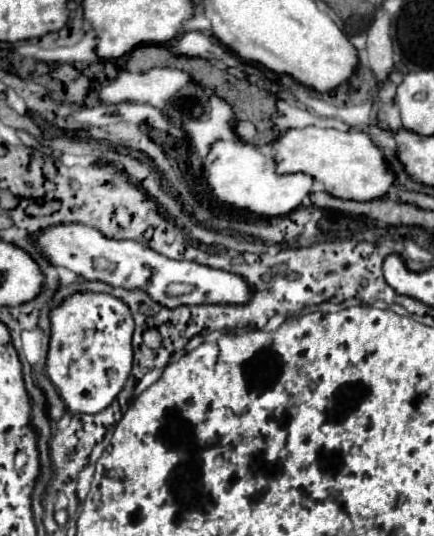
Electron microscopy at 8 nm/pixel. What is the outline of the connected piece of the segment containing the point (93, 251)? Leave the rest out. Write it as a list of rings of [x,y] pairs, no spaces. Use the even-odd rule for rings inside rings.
[[[55,225],[47,227],[37,235],[37,245],[41,253],[53,263],[71,269],[85,281],[105,281],[113,287],[141,289],[153,301],[163,307],[175,309],[179,305],[245,305],[253,297],[251,285],[237,273],[227,273],[221,269],[211,269],[195,261],[175,261],[167,259],[139,241],[117,241],[103,237],[97,229],[87,225]],[[169,283],[189,283],[197,289],[181,297],[167,297],[165,287]]]

